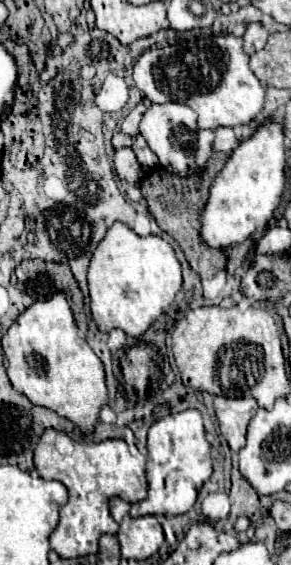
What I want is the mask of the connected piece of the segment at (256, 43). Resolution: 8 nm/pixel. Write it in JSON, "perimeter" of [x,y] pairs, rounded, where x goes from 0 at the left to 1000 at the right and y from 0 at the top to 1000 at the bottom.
{"perimeter":[[[873,39],[873,42],[852,42],[845,50],[845,60],[832,64],[838,67],[838,88],[859,96],[859,88],[900,88],[914,71],[928,64],[928,53],[907,50],[893,39]]]}

